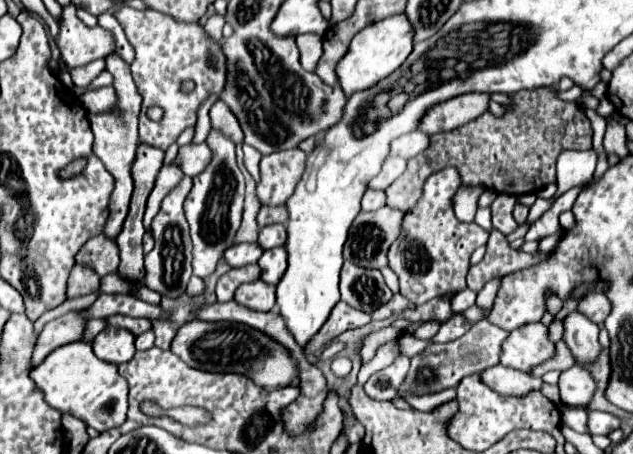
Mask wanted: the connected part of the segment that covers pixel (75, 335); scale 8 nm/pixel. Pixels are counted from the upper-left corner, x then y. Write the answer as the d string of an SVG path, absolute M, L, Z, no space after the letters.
M73 310L67 312L51 322L45 324L43 332L39 334L39 342L35 346L35 354L33 354L33 366L41 364L45 360L45 356L49 352L53 352L55 348L69 344L69 342L77 342L83 338L87 320L83 318L81 310Z

